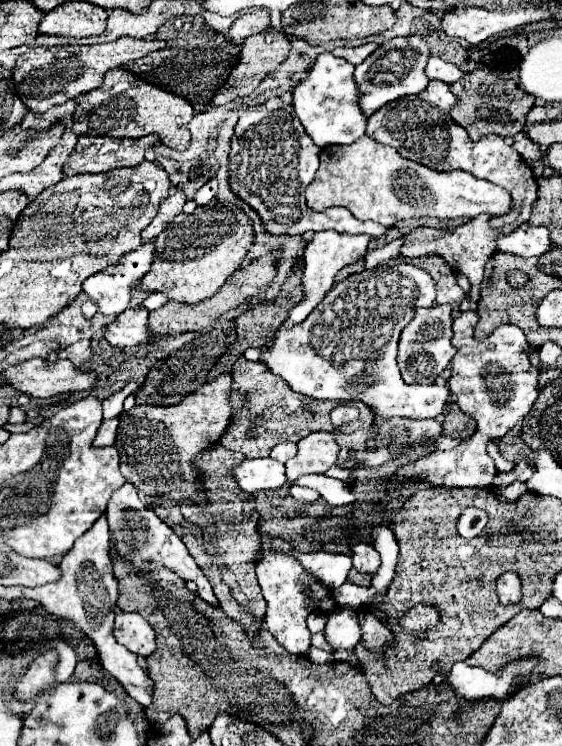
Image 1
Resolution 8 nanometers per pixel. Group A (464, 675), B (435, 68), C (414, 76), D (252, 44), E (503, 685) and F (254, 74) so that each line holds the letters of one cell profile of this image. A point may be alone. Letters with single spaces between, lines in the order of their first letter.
A E
B
C
D F

